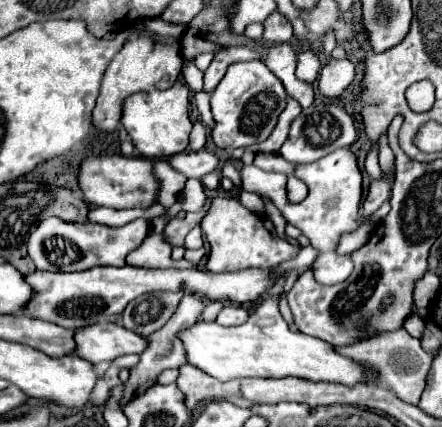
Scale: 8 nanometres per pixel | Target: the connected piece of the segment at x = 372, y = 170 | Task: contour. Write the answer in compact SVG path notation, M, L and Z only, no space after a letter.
M370 149L368 151L368 157L366 157L366 171L370 173L370 177L374 177L374 179L380 179L382 177L382 169L380 169L380 165L378 165L378 151L376 149Z

